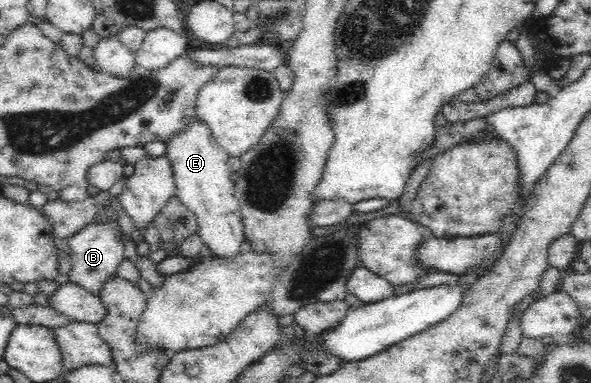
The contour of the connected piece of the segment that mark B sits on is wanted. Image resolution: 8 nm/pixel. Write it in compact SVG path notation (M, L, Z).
M107 221L101 225L93 223L81 228L77 234L67 238L67 246L71 246L72 269L70 278L71 283L82 286L85 290L98 295L102 283L106 279L115 278L116 270L121 261L125 259L125 246L119 243L117 234L120 232L120 226L113 221Z

